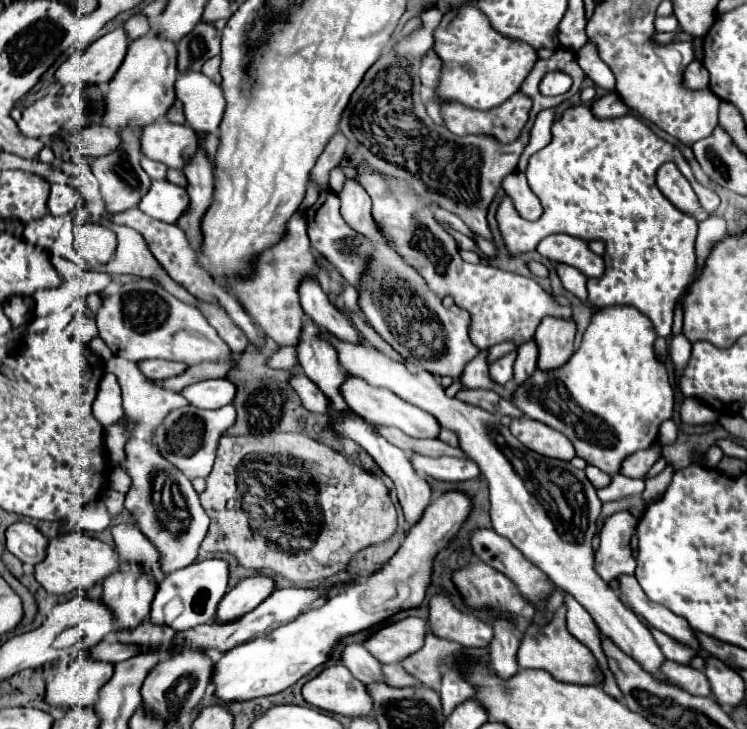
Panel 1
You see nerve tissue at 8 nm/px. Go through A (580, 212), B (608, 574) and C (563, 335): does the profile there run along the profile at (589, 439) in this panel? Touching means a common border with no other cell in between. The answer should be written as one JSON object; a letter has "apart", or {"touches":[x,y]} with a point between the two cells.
{"A":{"touches":[639,311]},"B":"apart","C":{"touches":[558,367]}}

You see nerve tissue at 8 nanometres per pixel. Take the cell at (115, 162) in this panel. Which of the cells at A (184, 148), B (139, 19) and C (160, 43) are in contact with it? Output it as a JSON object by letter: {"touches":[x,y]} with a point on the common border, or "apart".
{"A":{"touches":[140,141]},"B":"apart","C":{"touches":[131,124]}}

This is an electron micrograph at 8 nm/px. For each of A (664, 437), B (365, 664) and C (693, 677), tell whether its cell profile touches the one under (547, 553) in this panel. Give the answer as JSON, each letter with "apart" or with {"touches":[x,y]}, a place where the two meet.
{"A":"apart","B":"apart","C":{"touches":[661,672]}}

